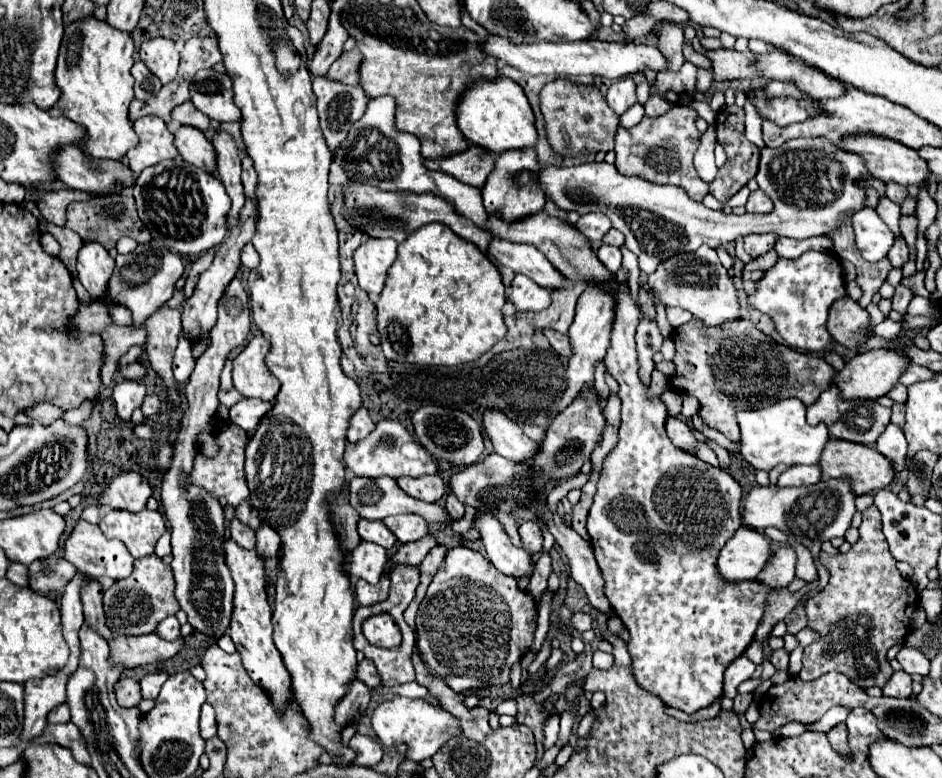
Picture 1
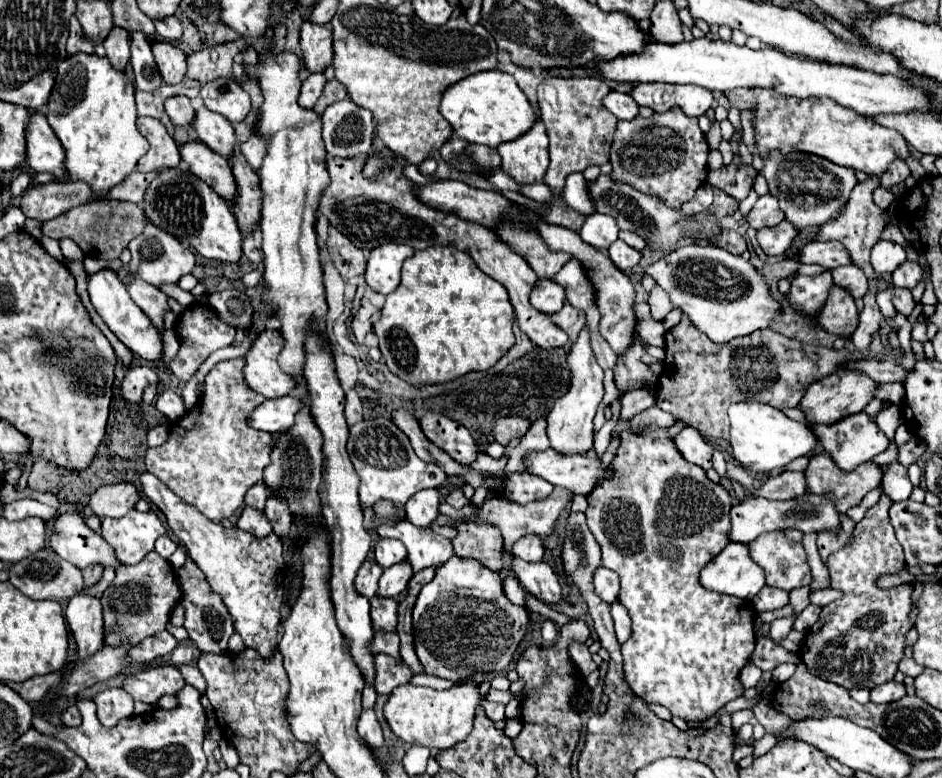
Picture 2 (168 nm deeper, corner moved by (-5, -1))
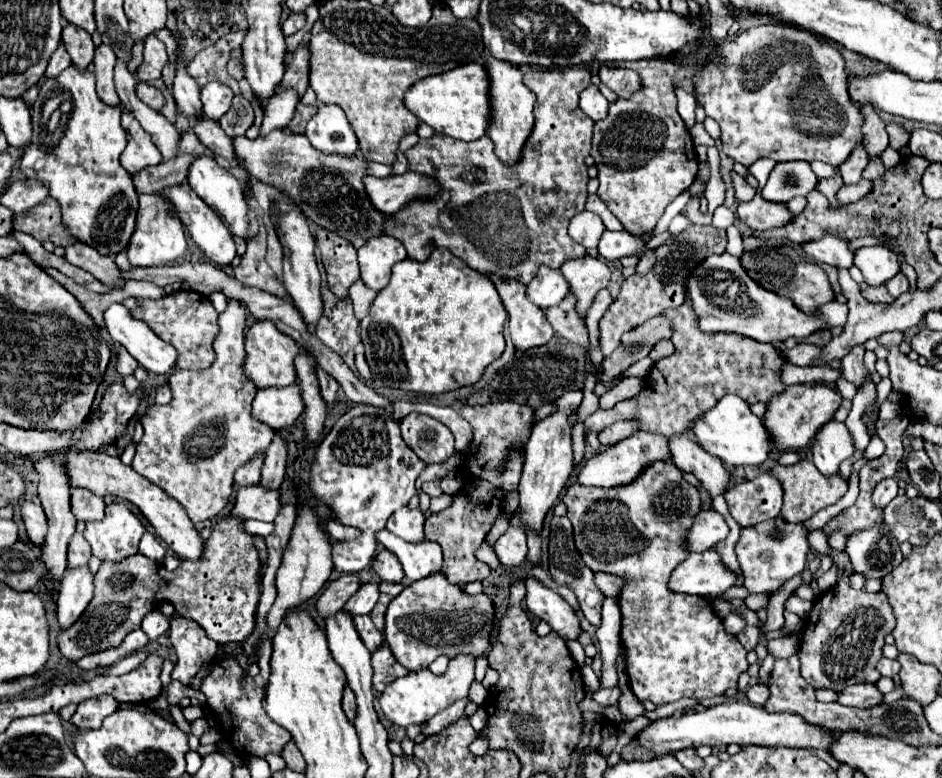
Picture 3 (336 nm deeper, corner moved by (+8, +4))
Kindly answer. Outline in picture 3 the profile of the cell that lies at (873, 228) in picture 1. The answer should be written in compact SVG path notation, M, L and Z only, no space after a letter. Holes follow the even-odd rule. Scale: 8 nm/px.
M862 246L854 254L854 264L862 270L864 280L870 286L880 286L896 272L900 272L900 264L896 254L884 246Z

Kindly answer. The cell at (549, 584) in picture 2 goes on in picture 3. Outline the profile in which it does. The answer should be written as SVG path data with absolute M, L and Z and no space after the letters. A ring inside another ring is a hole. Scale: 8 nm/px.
M526 578L526 604L528 610L546 620L554 632L558 632L564 640L574 640L580 634L580 622L572 610L572 606L554 590L546 588L536 578Z

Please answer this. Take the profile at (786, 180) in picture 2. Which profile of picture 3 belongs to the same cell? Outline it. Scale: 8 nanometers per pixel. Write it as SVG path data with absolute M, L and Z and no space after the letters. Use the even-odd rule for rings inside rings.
M778 162L770 172L762 196L776 204L786 204L794 196L808 196L816 188L818 176L808 162Z

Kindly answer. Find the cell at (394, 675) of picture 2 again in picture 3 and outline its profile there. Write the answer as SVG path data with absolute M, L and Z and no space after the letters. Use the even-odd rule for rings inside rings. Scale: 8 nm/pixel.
M382 644L380 650L376 650L376 654L372 654L372 668L374 668L372 684L378 692L382 692L394 678L408 674L408 670L404 666L400 666L400 662L396 662L396 658L392 658L392 652L388 650L386 644Z

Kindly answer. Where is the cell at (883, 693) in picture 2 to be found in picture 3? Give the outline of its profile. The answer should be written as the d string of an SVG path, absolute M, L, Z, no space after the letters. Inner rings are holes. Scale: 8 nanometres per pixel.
M856 684L856 686L848 686L848 690L842 690L838 696L838 702L844 706L854 706L854 708L870 708L880 704L884 698L884 694L878 690L876 684Z

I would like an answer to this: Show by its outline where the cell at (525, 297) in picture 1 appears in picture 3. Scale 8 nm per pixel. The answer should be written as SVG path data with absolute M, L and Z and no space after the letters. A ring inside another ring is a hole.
M540 266L536 278L526 286L526 296L532 304L550 308L558 304L568 294L568 282L560 274L560 270L552 270L548 266Z

